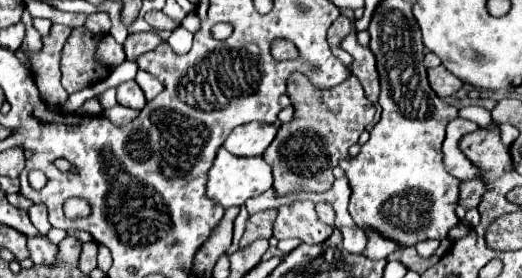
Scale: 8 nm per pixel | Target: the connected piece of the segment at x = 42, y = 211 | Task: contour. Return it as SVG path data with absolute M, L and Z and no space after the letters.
M33 204L30 209L28 209L28 213L30 213L30 219L34 221L36 229L42 231L42 233L48 233L48 229L50 229L52 225L48 223L48 211L46 211L46 207L42 204Z

